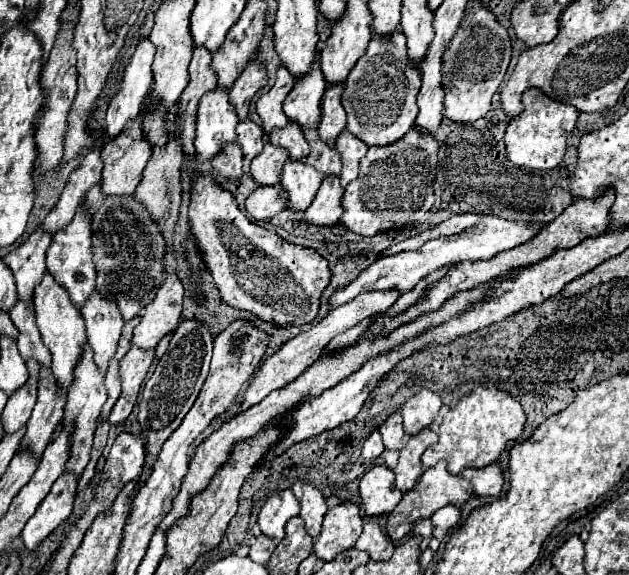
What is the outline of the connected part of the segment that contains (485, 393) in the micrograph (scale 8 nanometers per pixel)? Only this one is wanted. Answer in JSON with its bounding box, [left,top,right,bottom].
[421,385,525,475]

